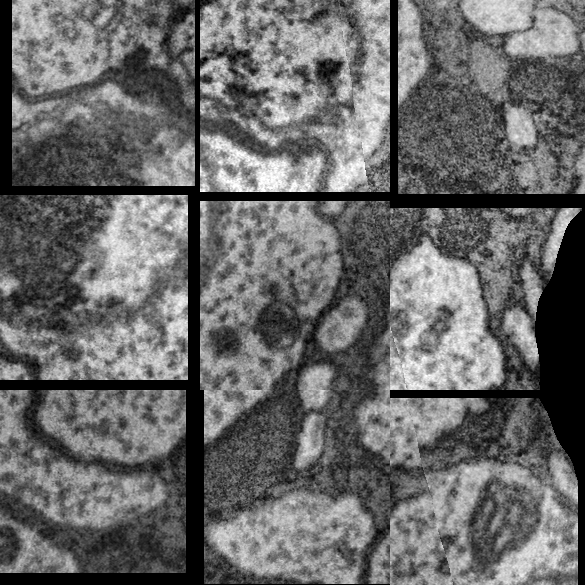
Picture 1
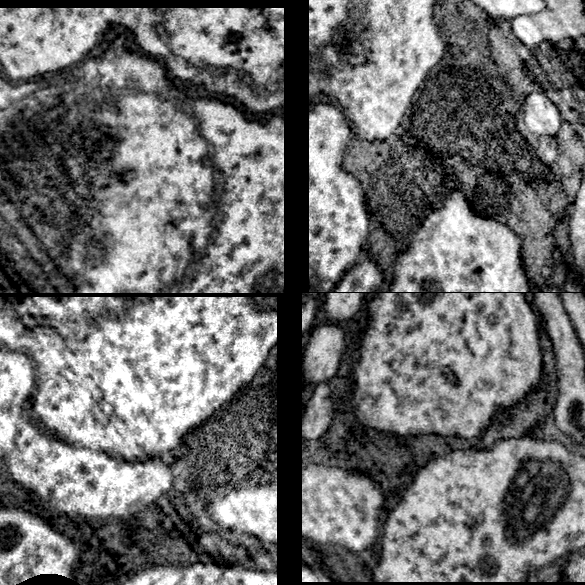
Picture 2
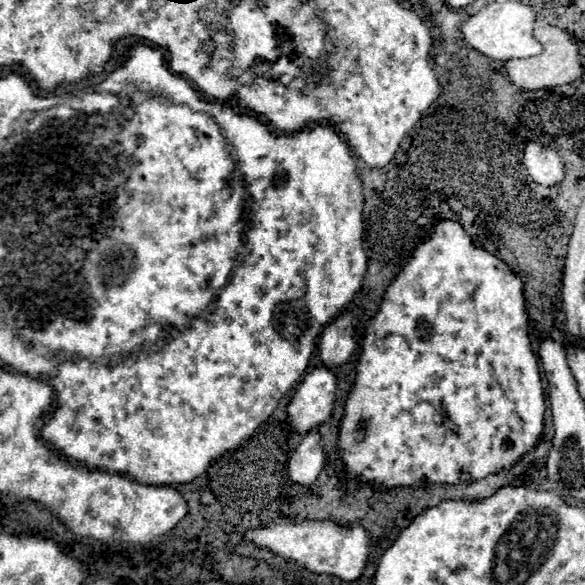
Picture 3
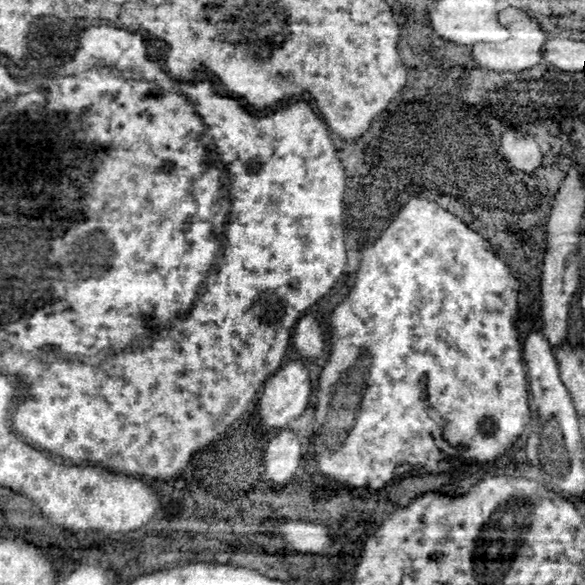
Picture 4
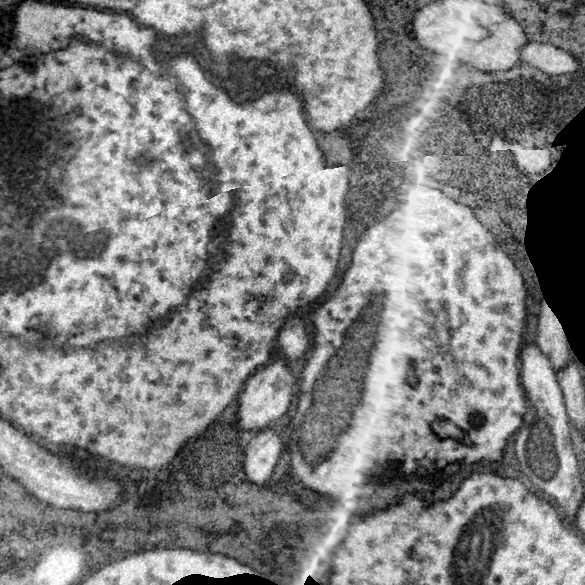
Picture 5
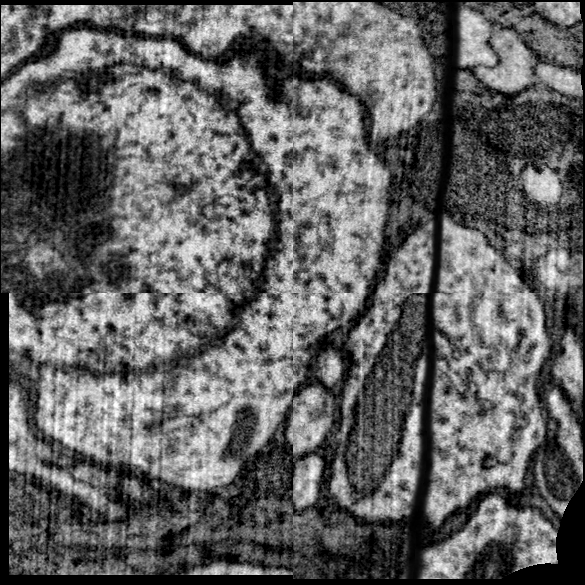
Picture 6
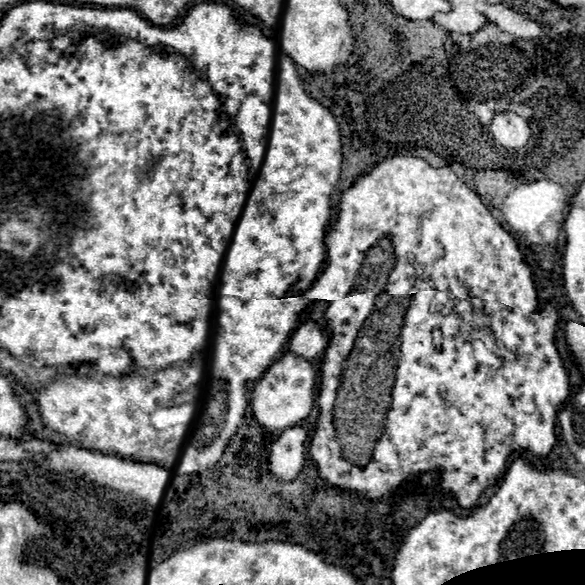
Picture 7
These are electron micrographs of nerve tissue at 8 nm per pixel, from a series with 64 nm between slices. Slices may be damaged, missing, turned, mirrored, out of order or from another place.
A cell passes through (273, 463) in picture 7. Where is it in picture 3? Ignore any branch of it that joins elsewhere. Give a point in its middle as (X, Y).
(305, 465)

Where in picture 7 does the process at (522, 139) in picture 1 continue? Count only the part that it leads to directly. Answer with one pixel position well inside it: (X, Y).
(510, 129)

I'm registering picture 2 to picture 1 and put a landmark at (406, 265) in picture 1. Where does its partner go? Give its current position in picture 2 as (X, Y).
(438, 234)

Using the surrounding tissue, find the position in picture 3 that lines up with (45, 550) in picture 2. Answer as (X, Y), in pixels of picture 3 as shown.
(63, 572)

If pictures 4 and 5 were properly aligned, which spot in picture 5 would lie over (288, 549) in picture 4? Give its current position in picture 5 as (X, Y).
(267, 542)

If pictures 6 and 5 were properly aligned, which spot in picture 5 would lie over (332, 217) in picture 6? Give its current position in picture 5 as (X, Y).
(298, 194)

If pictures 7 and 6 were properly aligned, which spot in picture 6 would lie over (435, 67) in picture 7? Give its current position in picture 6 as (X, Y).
(466, 120)

